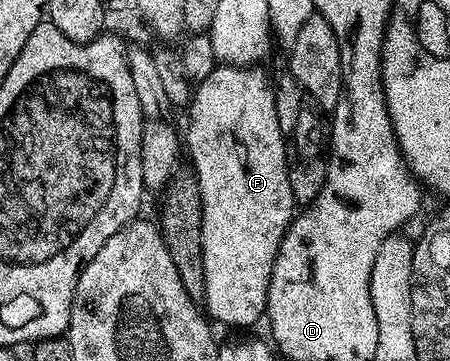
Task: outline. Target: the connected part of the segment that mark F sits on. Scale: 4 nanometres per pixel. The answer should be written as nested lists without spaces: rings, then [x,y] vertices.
[[[220,64],[195,87],[188,112],[186,154],[192,157],[190,166],[200,189],[206,314],[209,319],[228,326],[252,326],[265,317],[274,260],[297,209],[290,192],[290,157],[284,147],[286,135],[278,126],[275,111],[275,89],[260,68]]]

